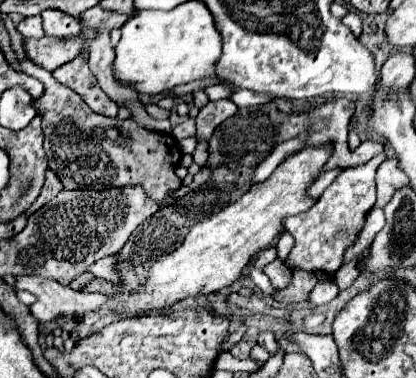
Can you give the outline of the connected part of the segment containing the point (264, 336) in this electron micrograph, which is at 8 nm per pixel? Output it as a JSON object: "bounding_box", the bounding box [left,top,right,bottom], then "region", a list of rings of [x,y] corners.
{"bounding_box":[258,329,278,353],"region":[[[260,329],[260,333],[258,333],[258,343],[268,351],[268,353],[276,353],[278,351],[278,341],[276,341],[276,337],[274,337],[274,333],[270,331],[270,329]]]}

